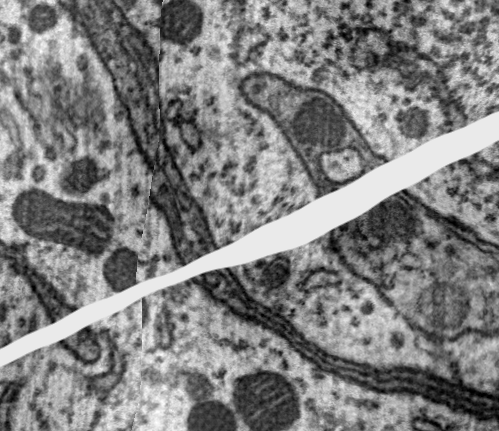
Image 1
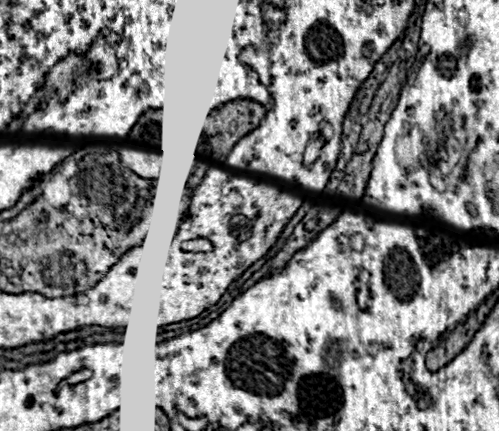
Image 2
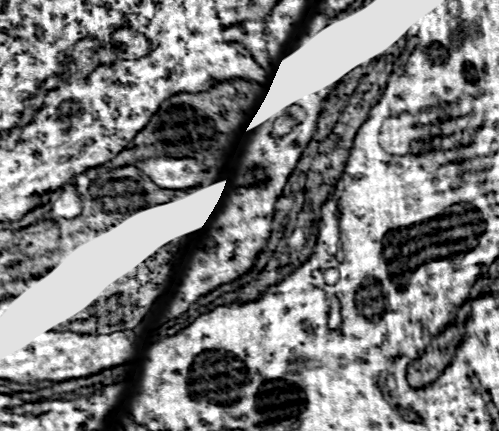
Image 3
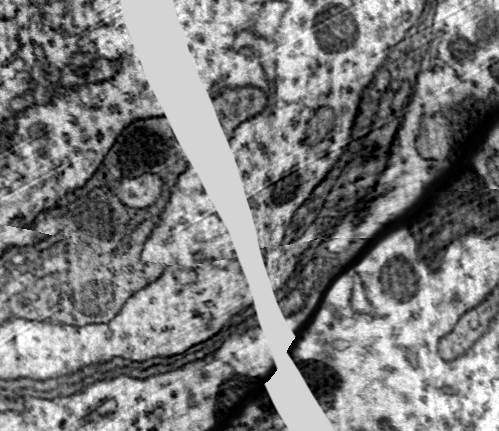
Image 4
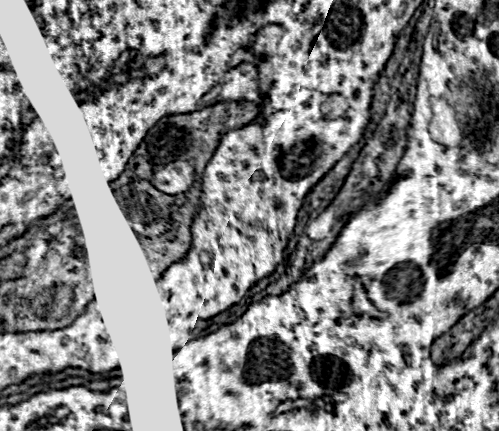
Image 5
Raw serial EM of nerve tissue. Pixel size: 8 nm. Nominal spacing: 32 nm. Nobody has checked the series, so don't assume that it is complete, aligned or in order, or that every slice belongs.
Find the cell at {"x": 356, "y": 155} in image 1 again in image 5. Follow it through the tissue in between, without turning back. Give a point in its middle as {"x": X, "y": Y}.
{"x": 176, "y": 179}

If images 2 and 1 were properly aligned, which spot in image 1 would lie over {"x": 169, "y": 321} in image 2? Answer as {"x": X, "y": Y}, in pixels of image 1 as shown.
{"x": 357, "y": 363}

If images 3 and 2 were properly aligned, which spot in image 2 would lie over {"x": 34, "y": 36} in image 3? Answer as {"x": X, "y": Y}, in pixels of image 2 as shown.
{"x": 19, "y": 57}

